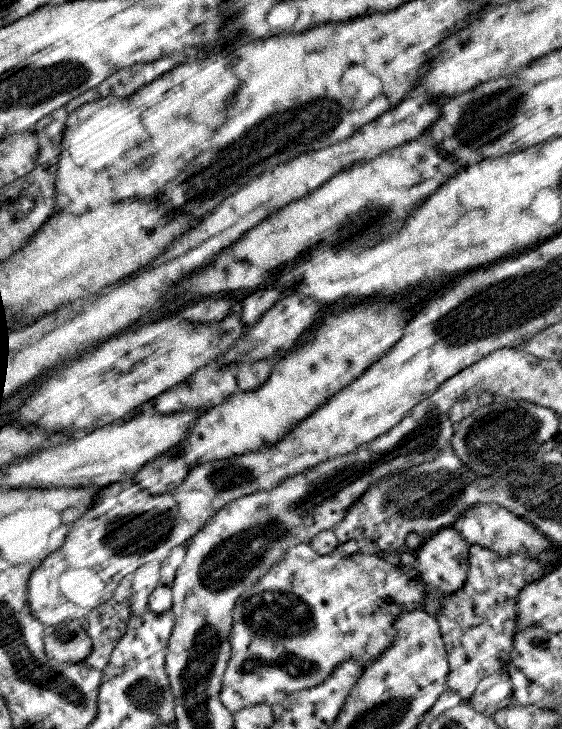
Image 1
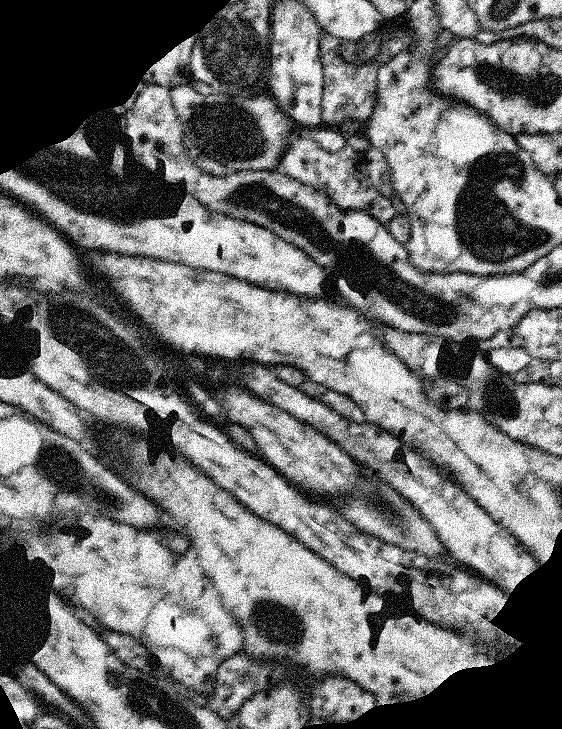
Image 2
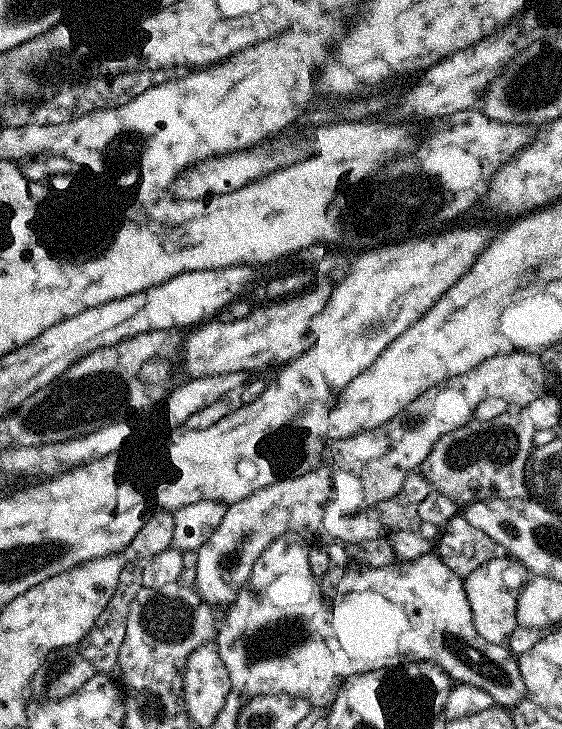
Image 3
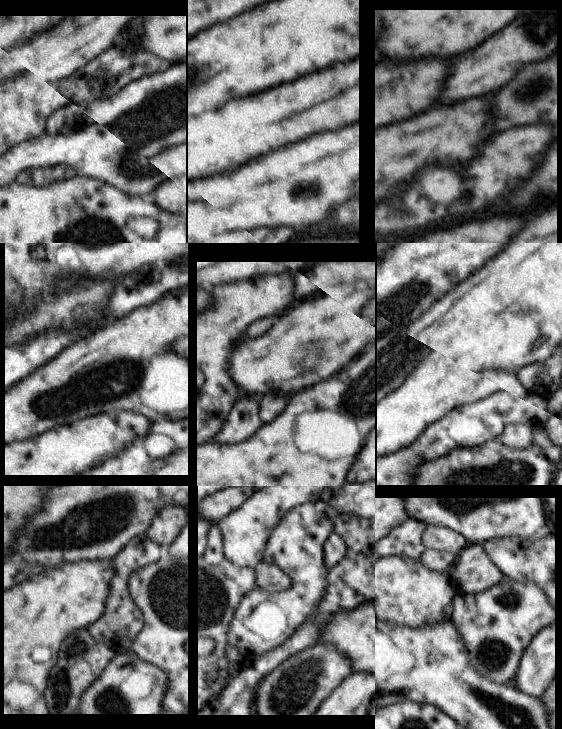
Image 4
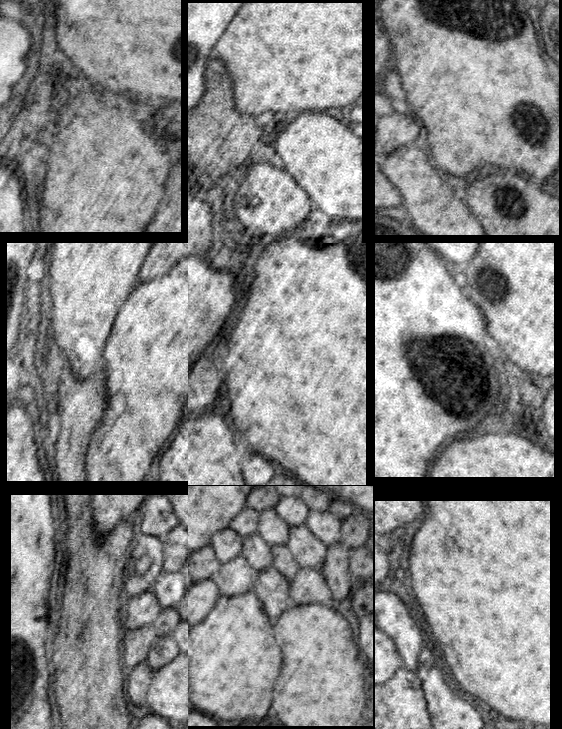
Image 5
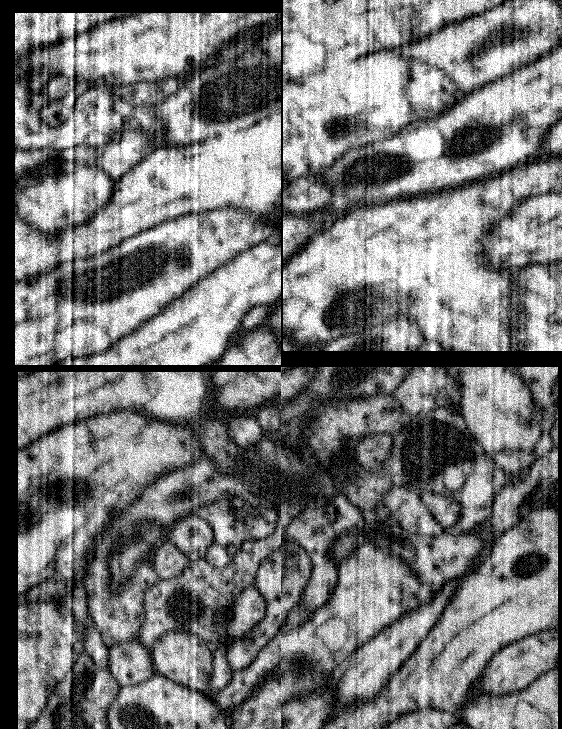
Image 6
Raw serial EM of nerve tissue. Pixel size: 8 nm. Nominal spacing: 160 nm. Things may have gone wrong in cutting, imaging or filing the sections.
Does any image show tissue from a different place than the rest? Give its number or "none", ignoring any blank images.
5

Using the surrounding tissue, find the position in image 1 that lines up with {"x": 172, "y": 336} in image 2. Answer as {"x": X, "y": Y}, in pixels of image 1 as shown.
{"x": 348, "y": 294}

